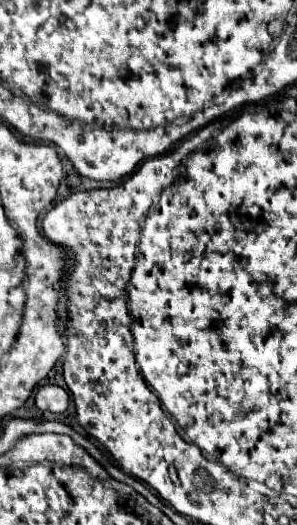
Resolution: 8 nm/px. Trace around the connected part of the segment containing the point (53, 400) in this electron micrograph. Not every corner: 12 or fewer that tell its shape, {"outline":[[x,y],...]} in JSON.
{"outline":[[56,384],[40,386],[34,398],[40,410],[66,412],[66,390]]}

